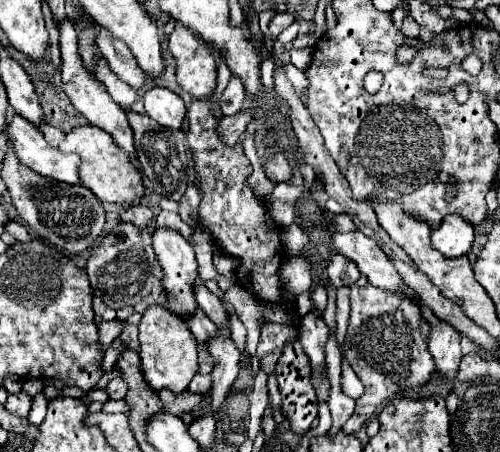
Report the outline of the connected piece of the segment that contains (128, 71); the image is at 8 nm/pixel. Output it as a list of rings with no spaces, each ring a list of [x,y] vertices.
[[[100,32],[98,34],[98,48],[100,48],[102,56],[106,58],[106,62],[110,64],[112,72],[122,82],[130,84],[134,90],[140,90],[144,86],[146,74],[136,64],[136,58],[132,56],[132,52],[126,48],[124,42],[112,38],[108,32]]]

